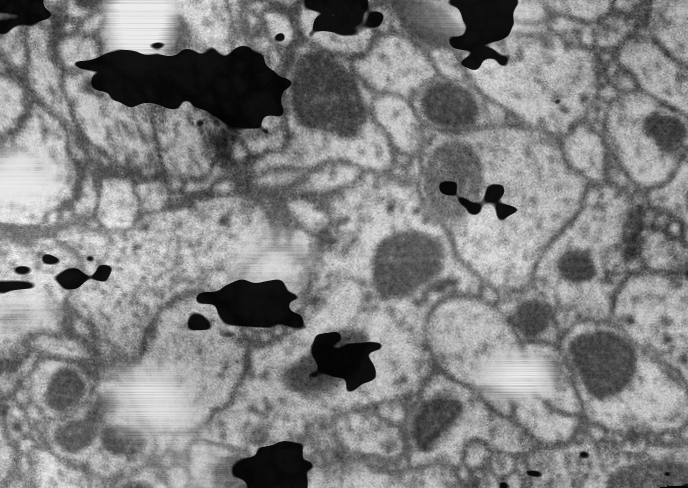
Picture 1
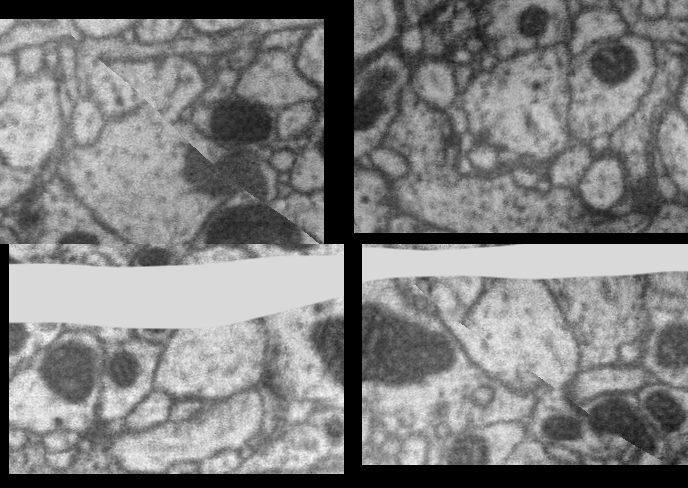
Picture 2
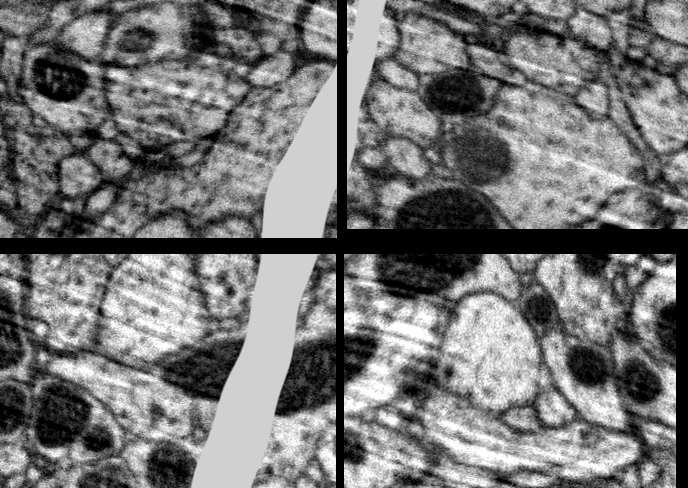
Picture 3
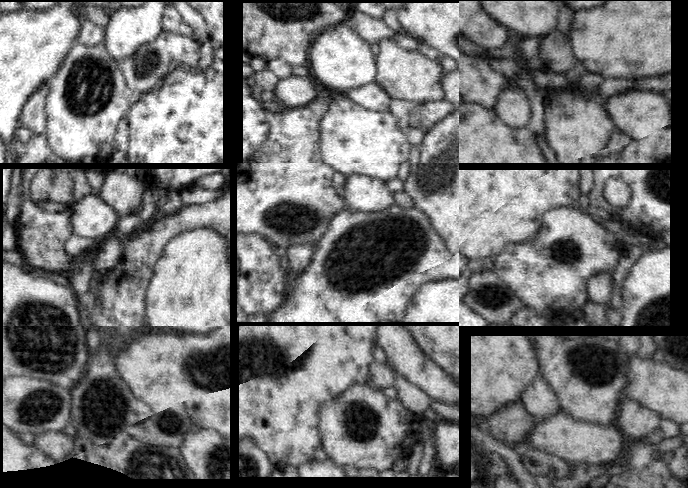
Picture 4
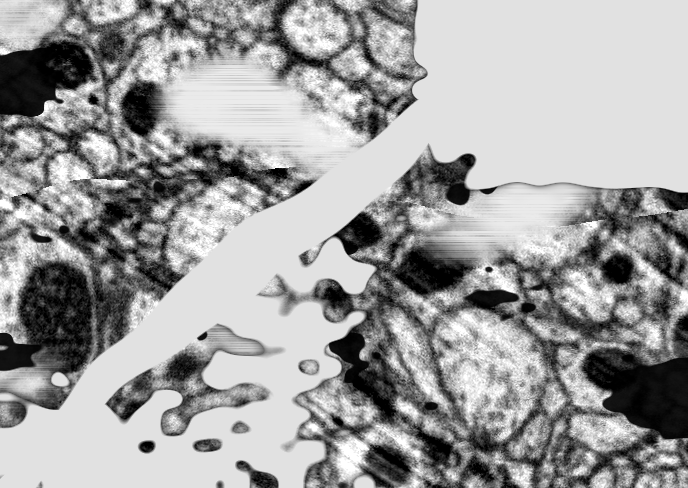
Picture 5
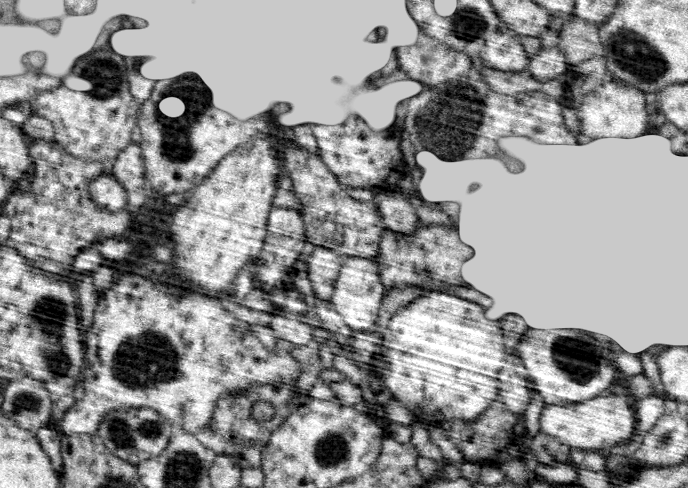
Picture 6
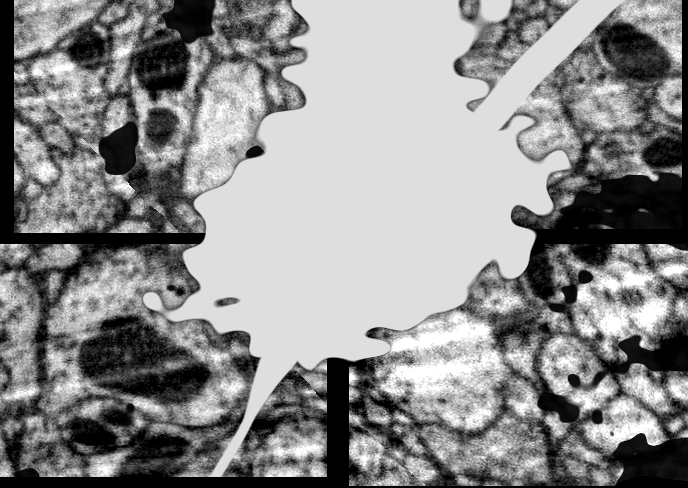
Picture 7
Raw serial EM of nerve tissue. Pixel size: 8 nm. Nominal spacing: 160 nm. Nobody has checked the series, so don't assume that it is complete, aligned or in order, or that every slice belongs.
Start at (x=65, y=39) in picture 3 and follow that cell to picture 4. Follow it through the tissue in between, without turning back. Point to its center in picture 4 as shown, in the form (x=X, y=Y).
(x=129, y=28)

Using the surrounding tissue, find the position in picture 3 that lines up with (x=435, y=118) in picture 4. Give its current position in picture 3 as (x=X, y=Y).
(x=467, y=90)

